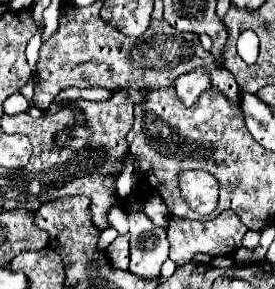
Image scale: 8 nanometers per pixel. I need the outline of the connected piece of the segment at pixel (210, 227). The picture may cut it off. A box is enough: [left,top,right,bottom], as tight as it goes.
[167,210,247,266]

